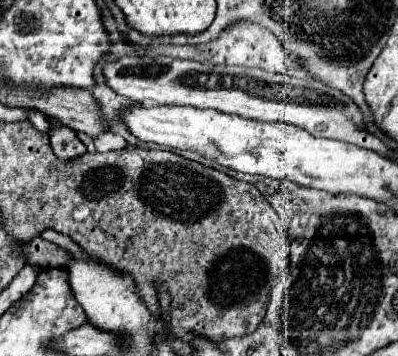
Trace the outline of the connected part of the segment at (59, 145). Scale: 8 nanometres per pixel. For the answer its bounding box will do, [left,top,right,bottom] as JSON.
[51,128,87,160]

